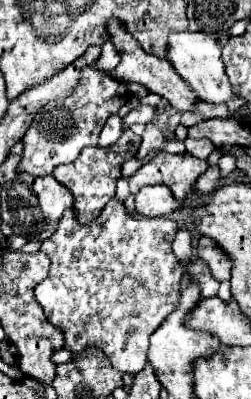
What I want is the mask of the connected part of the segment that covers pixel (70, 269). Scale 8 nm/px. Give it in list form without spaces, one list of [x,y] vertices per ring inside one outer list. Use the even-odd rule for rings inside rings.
[[[116,196],[90,224],[80,224],[74,210],[64,214],[56,232],[44,240],[40,248],[50,256],[52,262],[48,276],[36,286],[36,300],[44,308],[48,322],[64,332],[66,346],[72,352],[82,352],[86,346],[96,346],[104,350],[112,362],[112,368],[118,372],[136,374],[144,368],[150,334],[180,304],[180,276],[186,268],[172,252],[172,240],[176,232],[178,226],[174,220],[138,218],[130,214]]]

